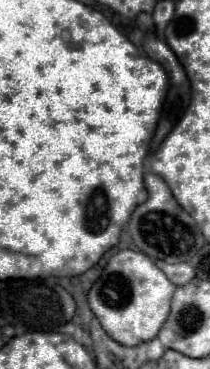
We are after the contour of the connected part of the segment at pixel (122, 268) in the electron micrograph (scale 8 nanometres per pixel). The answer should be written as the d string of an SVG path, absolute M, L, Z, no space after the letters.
M122 249L110 257L100 279L88 291L88 305L104 331L118 343L134 347L158 335L170 311L176 285L142 251Z

